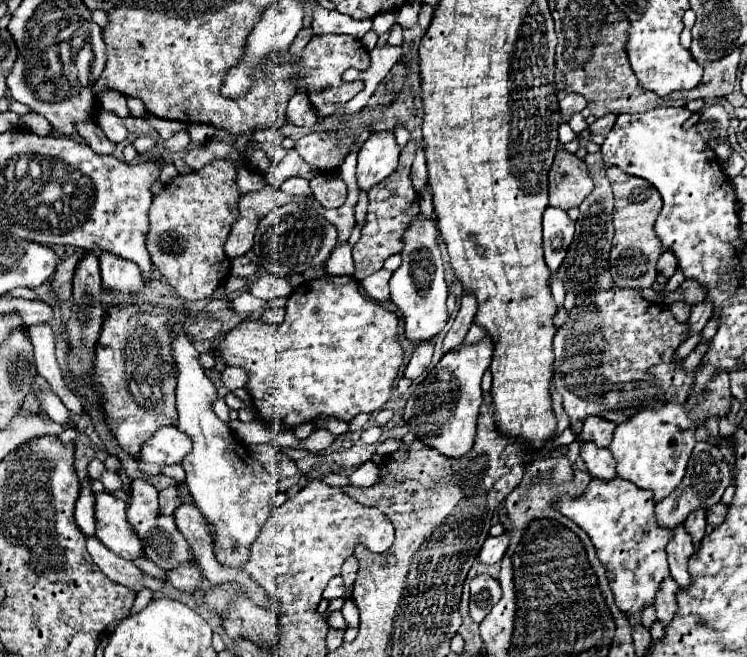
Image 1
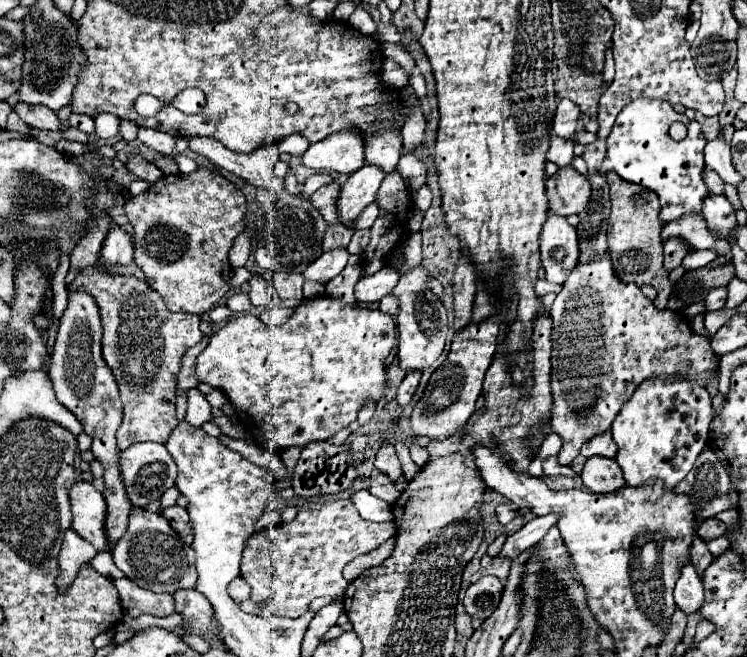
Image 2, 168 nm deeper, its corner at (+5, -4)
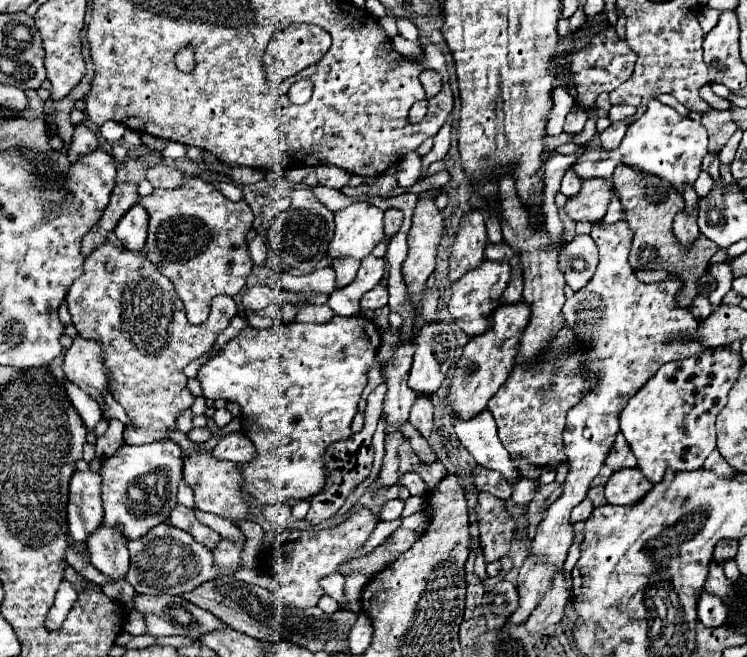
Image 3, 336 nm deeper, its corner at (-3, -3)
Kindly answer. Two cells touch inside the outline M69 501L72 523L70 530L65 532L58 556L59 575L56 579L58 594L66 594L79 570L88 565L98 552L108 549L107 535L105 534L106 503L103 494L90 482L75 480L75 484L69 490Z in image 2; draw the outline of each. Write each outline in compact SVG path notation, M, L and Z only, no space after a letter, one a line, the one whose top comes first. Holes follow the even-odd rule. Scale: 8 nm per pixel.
M76 481L69 490L72 523L70 530L103 552L108 549L105 534L106 503L103 494L87 481Z
M73 530L65 532L58 556L59 575L56 579L58 594L66 594L79 570L97 555L97 549L89 541L78 537Z

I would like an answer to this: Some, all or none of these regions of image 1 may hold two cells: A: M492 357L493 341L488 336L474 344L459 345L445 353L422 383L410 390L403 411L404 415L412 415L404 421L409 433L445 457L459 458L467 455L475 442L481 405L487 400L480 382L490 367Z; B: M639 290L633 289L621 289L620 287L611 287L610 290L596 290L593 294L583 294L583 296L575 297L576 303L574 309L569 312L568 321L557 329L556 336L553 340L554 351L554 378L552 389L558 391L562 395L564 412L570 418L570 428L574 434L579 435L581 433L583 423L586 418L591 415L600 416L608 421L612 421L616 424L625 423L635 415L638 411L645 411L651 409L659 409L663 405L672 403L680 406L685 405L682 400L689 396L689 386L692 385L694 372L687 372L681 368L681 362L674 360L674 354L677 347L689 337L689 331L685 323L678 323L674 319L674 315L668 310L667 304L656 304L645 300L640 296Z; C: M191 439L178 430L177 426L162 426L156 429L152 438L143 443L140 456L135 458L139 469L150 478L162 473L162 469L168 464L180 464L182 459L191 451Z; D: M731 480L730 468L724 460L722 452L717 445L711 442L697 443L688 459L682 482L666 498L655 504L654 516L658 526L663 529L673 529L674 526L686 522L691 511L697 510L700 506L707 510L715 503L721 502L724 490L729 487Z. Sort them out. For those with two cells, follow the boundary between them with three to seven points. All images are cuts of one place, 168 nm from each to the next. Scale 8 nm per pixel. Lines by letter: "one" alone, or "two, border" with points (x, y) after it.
A: one
B: one
C: one
D: one

